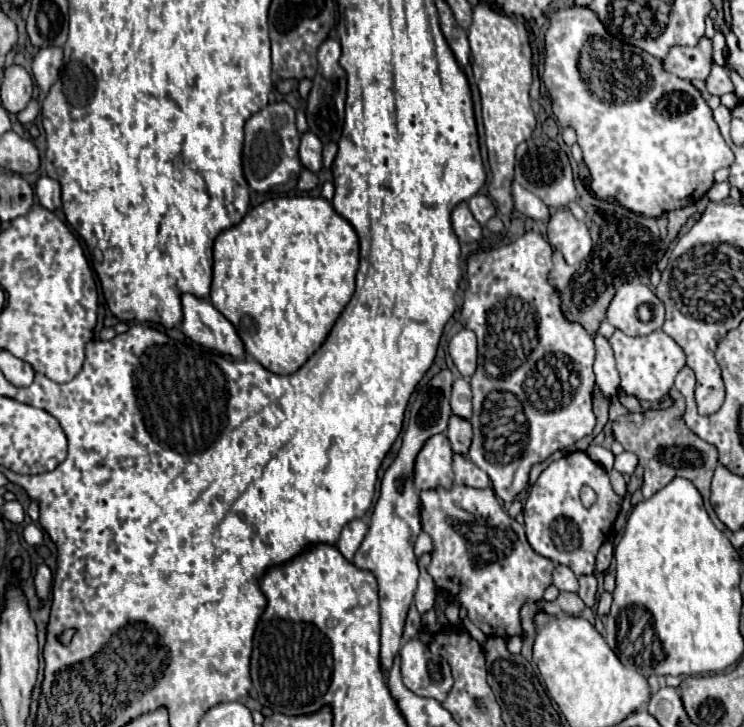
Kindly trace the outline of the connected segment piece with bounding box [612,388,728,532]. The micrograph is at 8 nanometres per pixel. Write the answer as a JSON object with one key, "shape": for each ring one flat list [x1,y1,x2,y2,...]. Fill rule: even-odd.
{"shape":[[672,388,668,396,672,400,670,408,648,410,648,412,630,412,626,416,618,416,612,422,614,440,618,440,624,446,624,450,634,452,638,456,638,464,644,468,642,494,646,500,650,496,654,496,660,488,664,488,668,482,672,482,676,476,682,476,682,478,690,480,702,494,704,508,708,512,708,516,712,518,712,522,722,532,728,532,728,528,716,518,716,514,710,506,710,480,712,480,714,468,718,466,718,452,712,444,698,438,680,418,684,412,684,396,676,388]]}

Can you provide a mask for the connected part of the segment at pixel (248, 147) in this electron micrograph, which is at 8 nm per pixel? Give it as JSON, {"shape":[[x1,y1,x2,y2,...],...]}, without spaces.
{"shape":[[286,102,268,104,264,110,256,112,244,126,244,176,252,190,256,192,290,192,296,188,298,176,302,172,302,164,298,160,298,144,300,134,296,130,294,108]]}

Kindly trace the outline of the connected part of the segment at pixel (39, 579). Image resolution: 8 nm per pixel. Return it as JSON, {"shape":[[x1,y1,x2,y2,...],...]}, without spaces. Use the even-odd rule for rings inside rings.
{"shape":[[40,564,34,576,34,584,36,584,36,594,38,598,46,598,50,592,50,584,52,584,52,574,50,568,46,564]]}

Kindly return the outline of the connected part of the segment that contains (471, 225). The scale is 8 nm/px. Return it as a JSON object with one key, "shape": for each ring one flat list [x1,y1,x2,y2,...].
{"shape":[[460,202,452,212,452,228,460,242,476,242,482,238,482,224,472,216,466,202]]}

